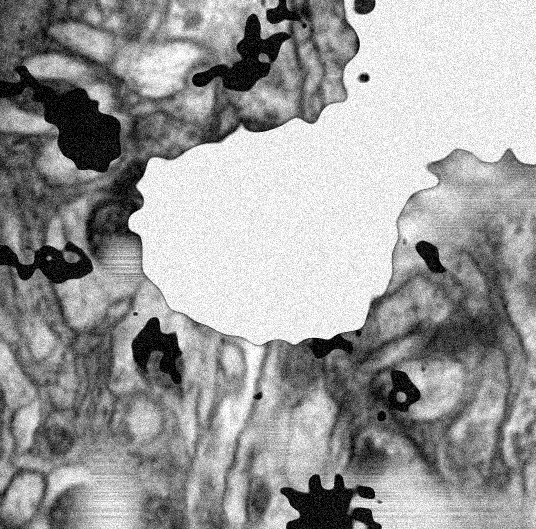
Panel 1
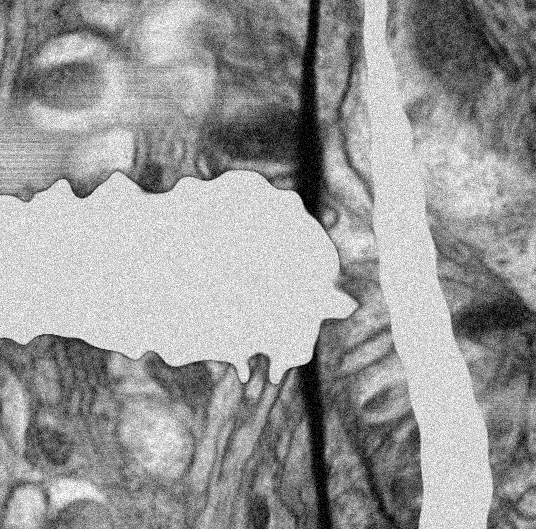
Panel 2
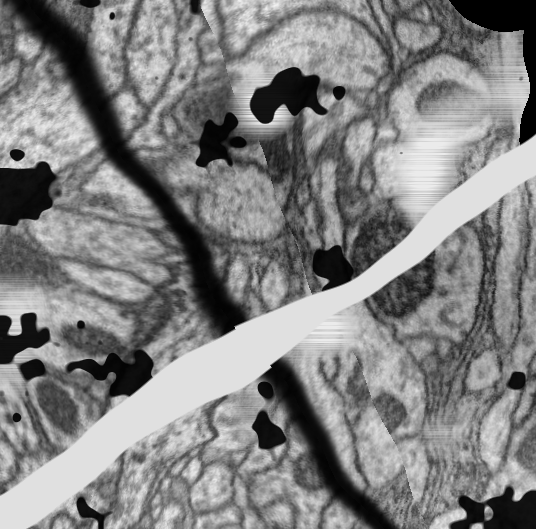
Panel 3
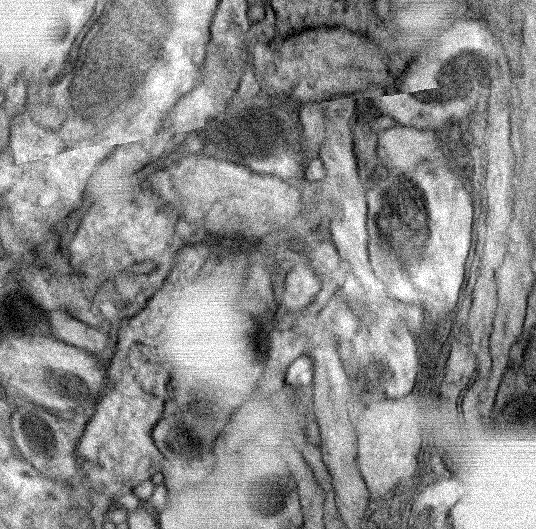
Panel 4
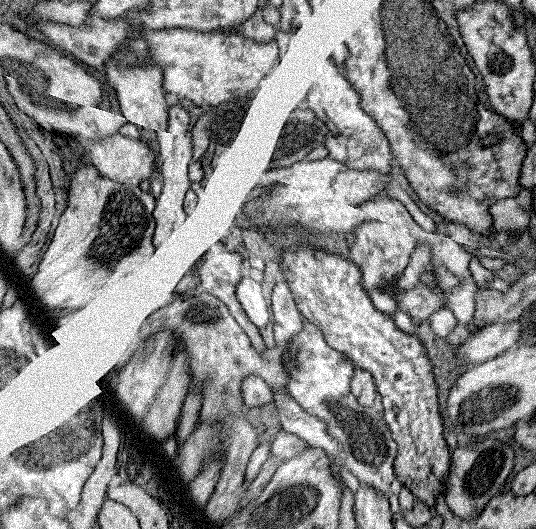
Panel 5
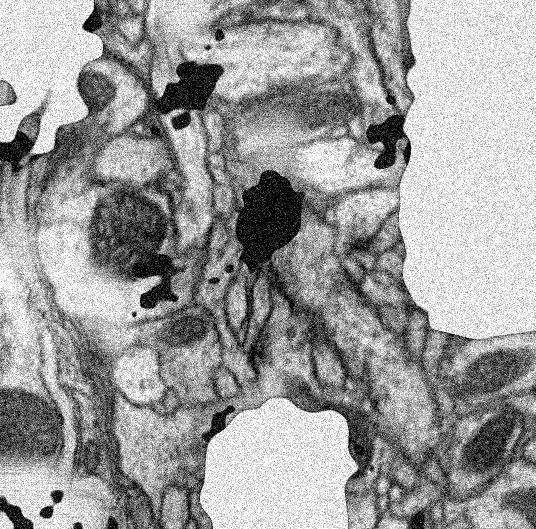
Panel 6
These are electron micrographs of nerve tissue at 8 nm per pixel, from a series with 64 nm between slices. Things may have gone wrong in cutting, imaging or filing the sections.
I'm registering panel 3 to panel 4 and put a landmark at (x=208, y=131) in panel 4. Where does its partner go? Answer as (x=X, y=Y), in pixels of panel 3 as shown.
(x=179, y=119)

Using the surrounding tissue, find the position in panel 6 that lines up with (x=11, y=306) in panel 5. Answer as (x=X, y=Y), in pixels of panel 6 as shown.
(x=8, y=353)

